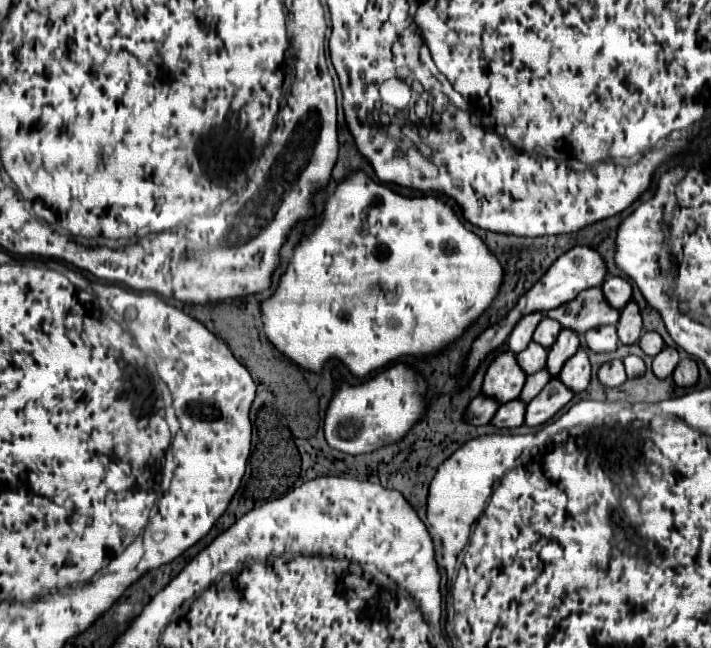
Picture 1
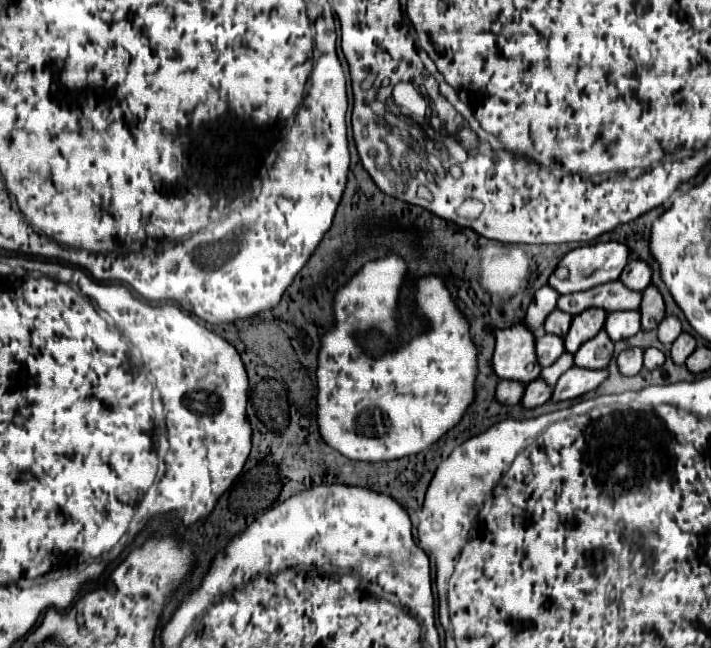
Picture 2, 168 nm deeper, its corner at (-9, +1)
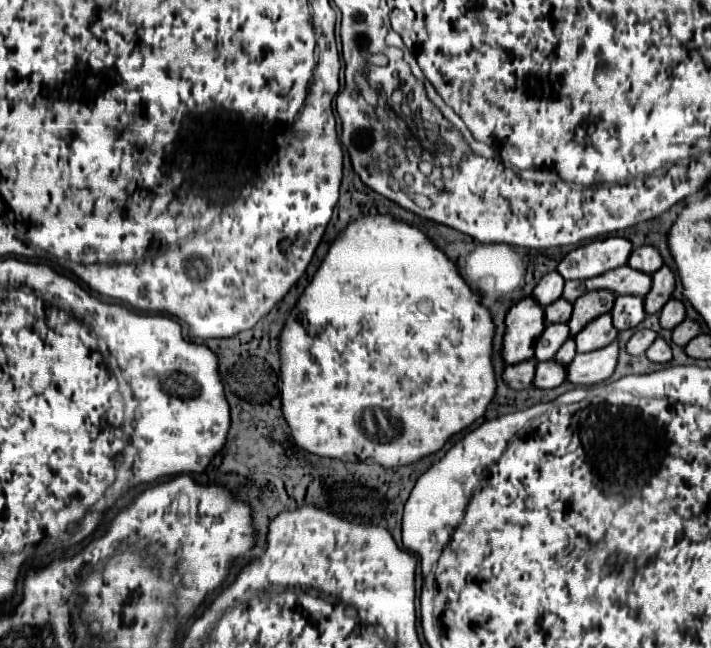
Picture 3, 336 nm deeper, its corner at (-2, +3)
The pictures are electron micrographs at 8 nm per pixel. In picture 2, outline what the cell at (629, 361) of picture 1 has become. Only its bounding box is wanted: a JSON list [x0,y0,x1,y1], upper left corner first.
[645,347,665,369]

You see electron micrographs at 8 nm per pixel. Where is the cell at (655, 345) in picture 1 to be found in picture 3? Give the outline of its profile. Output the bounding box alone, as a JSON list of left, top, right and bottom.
[660,299,684,329]

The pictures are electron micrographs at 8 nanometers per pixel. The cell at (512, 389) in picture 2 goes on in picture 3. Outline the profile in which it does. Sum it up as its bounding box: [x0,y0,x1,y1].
[502,359,536,391]

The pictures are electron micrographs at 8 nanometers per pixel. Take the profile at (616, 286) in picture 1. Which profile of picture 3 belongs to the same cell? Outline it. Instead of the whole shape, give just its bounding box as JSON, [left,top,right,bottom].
[628,245,662,275]

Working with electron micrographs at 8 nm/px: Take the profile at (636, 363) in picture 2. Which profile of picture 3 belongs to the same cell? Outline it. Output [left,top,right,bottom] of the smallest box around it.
[626,329,656,357]

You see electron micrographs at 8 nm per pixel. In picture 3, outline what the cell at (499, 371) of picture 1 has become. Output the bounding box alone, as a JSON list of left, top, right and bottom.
[502,297,546,365]

